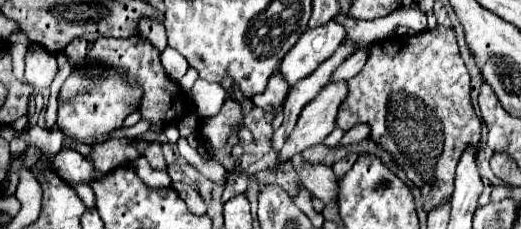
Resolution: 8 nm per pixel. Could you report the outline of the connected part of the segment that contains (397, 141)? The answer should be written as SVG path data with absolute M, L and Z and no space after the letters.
M436 26L434 30L424 30L424 32L418 32L416 36L392 36L390 40L382 42L382 44L376 44L370 48L370 58L366 62L366 66L362 68L362 72L354 78L348 80L348 96L346 100L342 102L340 110L338 110L338 118L336 118L336 124L344 130L350 130L354 124L358 122L368 122L372 132L370 132L370 138L374 142L378 142L384 150L388 150L396 162L404 168L406 176L422 188L422 196L424 196L424 210L432 210L436 206L436 202L442 202L444 198L450 198L452 192L454 192L454 172L456 172L456 164L458 164L458 158L460 154L464 152L466 144L474 144L478 146L480 144L480 120L478 116L474 114L472 110L472 102L470 102L470 74L460 58L460 52L458 52L458 44L456 44L456 34L454 34L454 28L446 28L446 26Z

